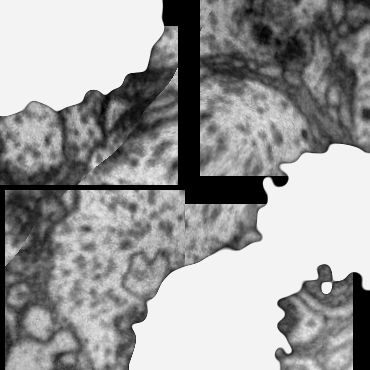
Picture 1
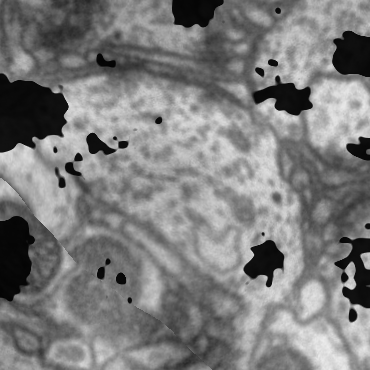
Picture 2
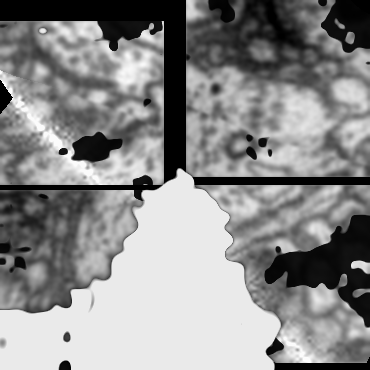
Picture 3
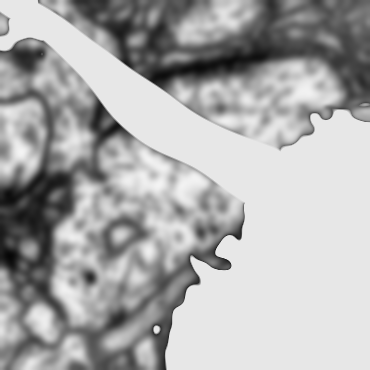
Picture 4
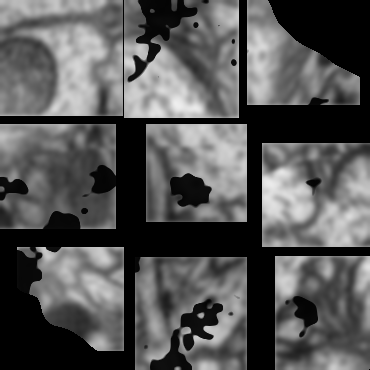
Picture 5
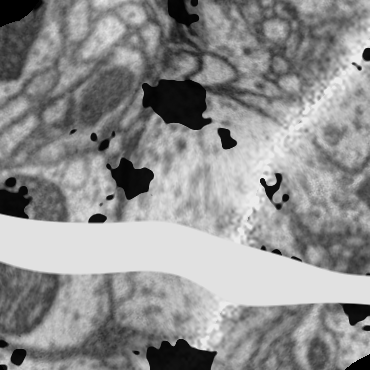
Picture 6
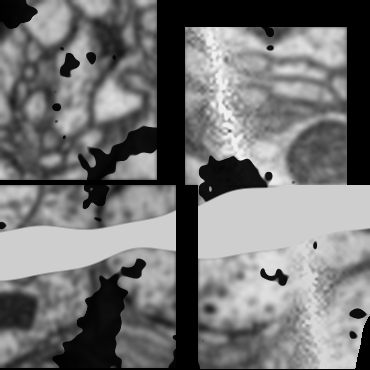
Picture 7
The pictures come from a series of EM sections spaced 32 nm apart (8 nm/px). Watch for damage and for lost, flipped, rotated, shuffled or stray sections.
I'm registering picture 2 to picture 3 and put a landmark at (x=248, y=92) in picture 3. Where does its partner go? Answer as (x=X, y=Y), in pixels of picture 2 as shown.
(x=288, y=229)

